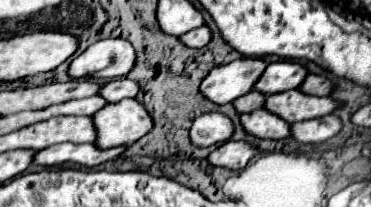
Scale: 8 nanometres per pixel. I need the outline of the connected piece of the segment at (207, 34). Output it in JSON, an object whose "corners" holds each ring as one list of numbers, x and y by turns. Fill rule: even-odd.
{"corners":[[207,25,199,27,199,29,193,29,191,33,185,33,181,35,181,41,187,45,187,47,205,47,209,41,211,41,211,29]]}

